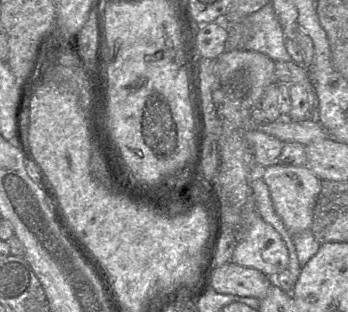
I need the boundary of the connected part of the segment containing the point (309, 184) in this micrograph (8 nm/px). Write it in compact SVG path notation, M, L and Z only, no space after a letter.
M280 163L266 167L263 180L270 191L274 210L288 232L293 236L310 230L313 210L321 191L322 180L307 166L283 165Z

